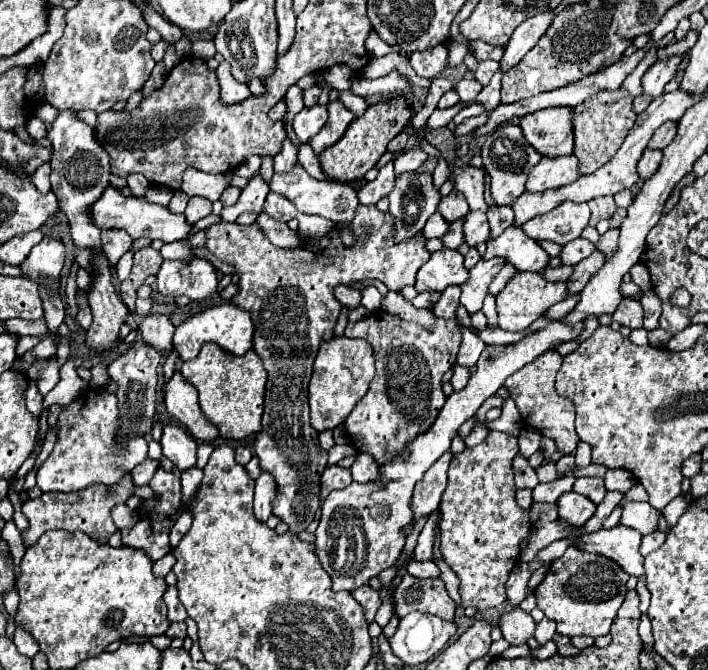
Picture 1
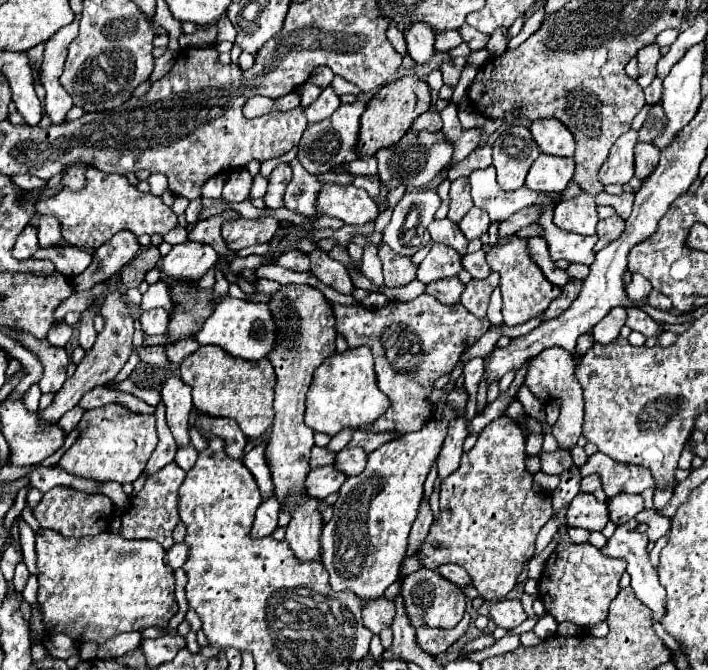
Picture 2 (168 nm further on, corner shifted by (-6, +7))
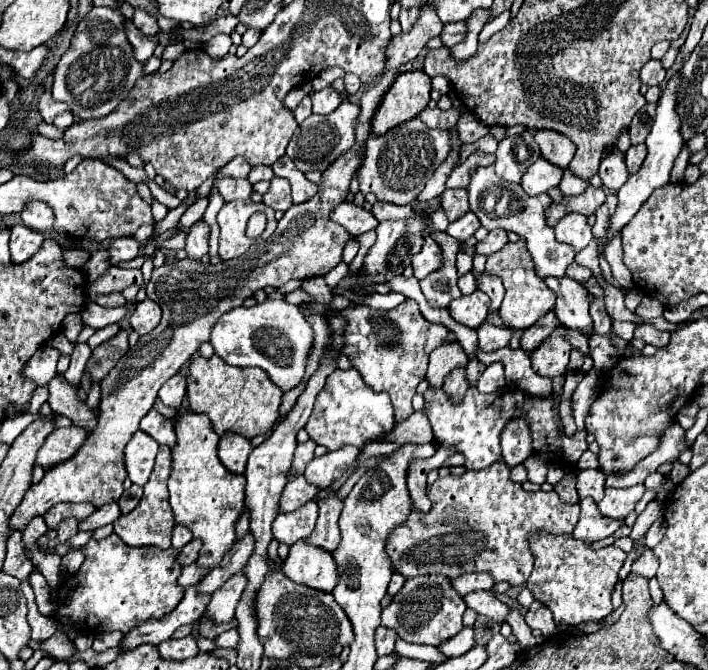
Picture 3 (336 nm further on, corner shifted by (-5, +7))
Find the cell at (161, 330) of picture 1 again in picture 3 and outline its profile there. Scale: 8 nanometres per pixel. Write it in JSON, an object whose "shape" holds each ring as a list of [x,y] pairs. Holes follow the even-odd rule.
{"shape":[[[147,298],[147,300],[143,300],[143,302],[137,304],[137,308],[133,310],[133,314],[129,318],[129,324],[131,324],[131,328],[135,332],[147,334],[147,332],[151,332],[159,324],[159,320],[161,320],[161,308],[159,308],[159,304]]]}

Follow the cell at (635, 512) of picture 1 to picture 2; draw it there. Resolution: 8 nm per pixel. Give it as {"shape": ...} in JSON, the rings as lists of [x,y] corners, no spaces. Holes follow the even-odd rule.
{"shape":[[[618,494],[612,500],[608,500],[608,510],[610,520],[616,526],[620,526],[644,510],[644,500],[640,494]]]}

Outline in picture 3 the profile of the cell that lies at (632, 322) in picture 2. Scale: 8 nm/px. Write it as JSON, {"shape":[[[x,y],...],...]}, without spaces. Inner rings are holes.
{"shape":[[[641,324],[635,328],[635,338],[641,338],[645,344],[651,344],[655,348],[665,348],[669,342],[669,332],[661,332],[651,324]]]}

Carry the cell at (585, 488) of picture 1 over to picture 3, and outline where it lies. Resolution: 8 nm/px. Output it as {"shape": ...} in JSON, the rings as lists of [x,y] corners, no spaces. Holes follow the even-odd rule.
{"shape":[[[579,470],[577,472],[577,492],[579,498],[593,498],[599,502],[605,490],[605,474],[599,470]]]}

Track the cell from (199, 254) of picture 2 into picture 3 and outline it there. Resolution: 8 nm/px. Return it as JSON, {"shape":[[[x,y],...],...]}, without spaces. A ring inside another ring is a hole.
{"shape":[[[199,220],[195,222],[189,232],[187,232],[187,244],[185,244],[185,250],[189,254],[189,258],[193,260],[201,260],[201,256],[207,254],[207,242],[209,242],[209,224],[205,220]]]}

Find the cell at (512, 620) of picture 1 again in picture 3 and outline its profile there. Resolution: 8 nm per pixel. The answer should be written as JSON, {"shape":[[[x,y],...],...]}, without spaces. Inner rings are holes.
{"shape":[[[469,592],[463,596],[467,608],[475,610],[477,614],[487,616],[489,620],[495,622],[505,622],[505,616],[509,614],[507,604],[503,604],[497,596],[493,596],[493,592]]]}

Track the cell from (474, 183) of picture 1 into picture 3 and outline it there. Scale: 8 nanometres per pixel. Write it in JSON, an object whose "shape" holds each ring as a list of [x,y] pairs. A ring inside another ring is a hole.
{"shape":[[[493,164],[485,168],[477,168],[477,172],[471,176],[469,184],[469,204],[471,212],[477,214],[481,226],[487,230],[503,228],[507,232],[515,232],[527,240],[527,250],[533,256],[537,274],[541,278],[563,278],[565,268],[573,262],[575,252],[571,246],[561,244],[553,236],[553,228],[547,226],[545,222],[545,212],[553,200],[547,194],[539,196],[527,196],[519,184],[511,184],[495,174]]]}

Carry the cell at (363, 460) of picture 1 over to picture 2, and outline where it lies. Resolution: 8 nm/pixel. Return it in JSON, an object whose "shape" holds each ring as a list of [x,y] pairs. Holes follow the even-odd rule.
{"shape":[[[344,448],[338,452],[338,458],[336,458],[336,468],[340,472],[344,472],[346,476],[356,476],[360,474],[364,468],[366,468],[366,452],[360,450],[360,448]]]}

